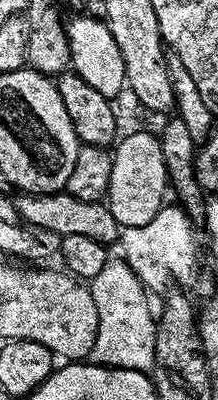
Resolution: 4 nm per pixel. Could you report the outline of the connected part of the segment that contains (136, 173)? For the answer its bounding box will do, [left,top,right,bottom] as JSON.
[108,133,168,229]

